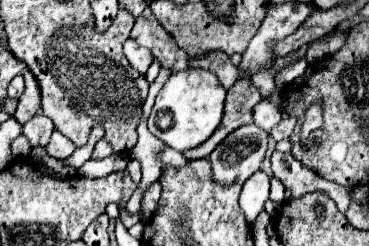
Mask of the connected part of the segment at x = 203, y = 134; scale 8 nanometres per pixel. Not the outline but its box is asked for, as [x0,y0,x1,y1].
[147,68,227,152]

